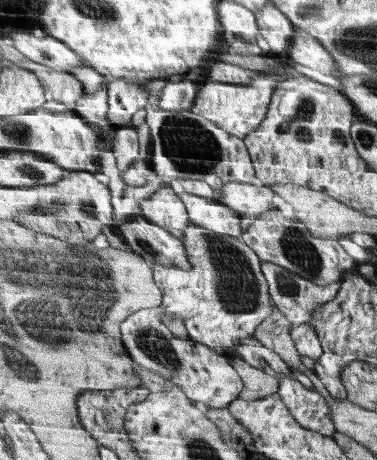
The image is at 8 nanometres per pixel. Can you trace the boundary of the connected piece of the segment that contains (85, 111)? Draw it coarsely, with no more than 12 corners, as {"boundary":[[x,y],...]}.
{"boundary":[[108,85],[83,89],[73,110],[100,128],[105,143],[114,129],[106,117]]}

